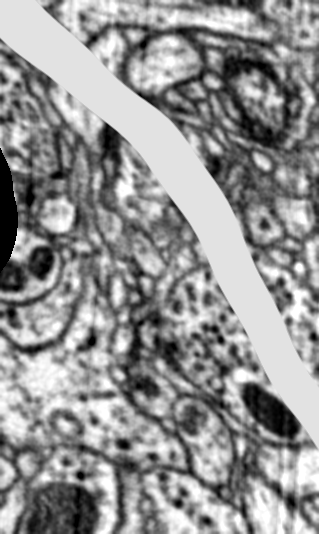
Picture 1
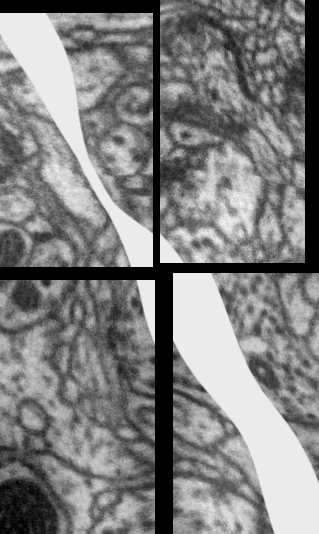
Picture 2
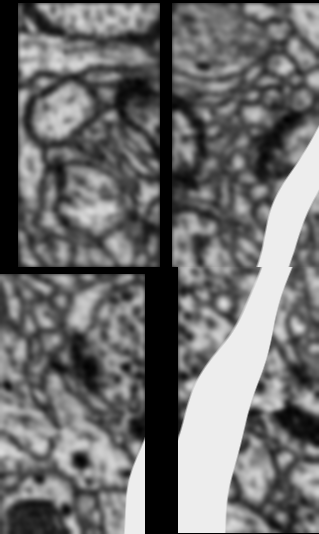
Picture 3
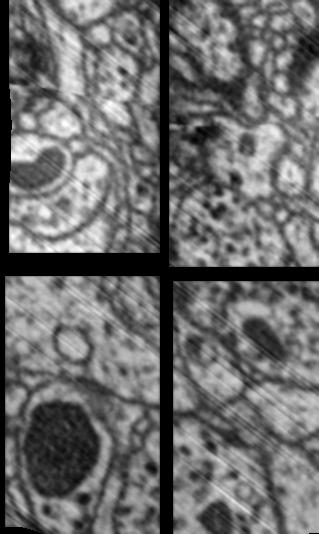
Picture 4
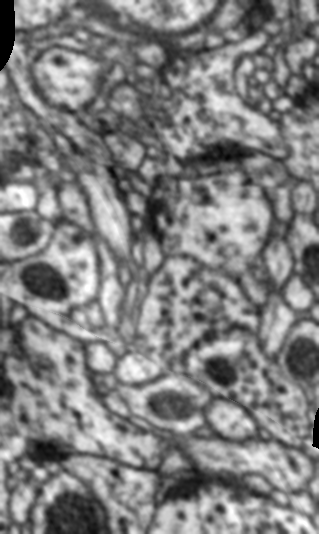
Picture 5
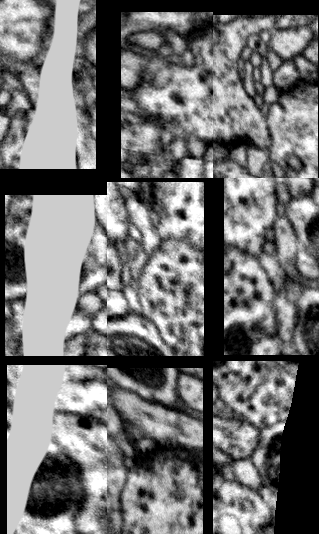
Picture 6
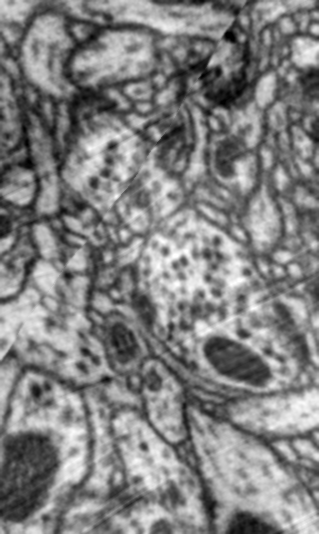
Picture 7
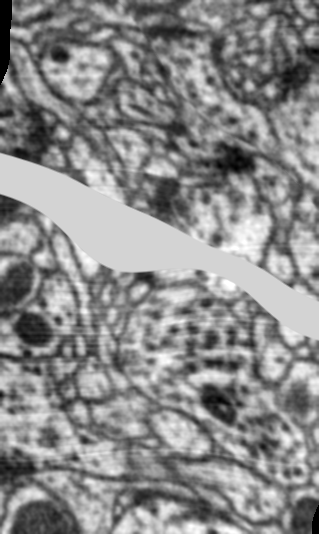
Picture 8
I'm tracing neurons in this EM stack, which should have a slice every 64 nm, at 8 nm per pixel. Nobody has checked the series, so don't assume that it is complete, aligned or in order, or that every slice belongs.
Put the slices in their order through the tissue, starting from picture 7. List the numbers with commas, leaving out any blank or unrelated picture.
7, 1, 3, 4, 2, 8, 5, 6

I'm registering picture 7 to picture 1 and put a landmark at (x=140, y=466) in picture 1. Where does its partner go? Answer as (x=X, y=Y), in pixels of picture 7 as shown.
(x=111, y=413)

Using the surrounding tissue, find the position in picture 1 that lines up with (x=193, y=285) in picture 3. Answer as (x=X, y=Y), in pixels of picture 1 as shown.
(x=276, y=252)

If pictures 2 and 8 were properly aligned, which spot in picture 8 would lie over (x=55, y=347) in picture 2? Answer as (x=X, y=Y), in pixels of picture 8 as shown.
(x=64, y=373)

